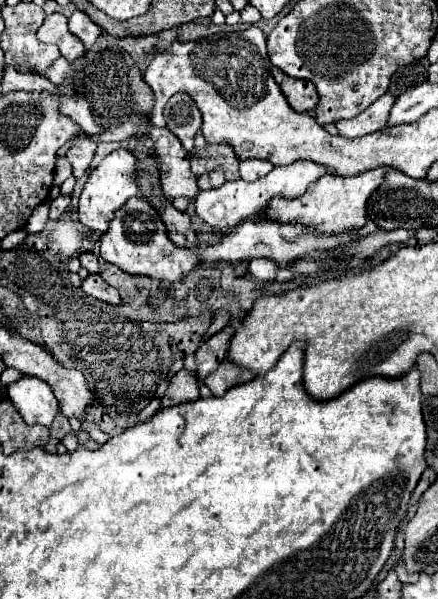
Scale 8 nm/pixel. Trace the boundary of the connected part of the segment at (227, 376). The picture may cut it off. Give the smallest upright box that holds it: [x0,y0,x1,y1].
[204,361,252,397]

